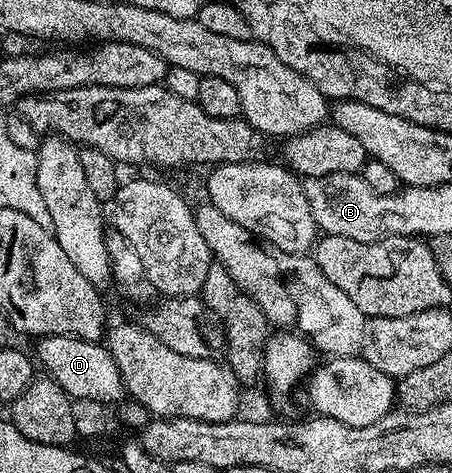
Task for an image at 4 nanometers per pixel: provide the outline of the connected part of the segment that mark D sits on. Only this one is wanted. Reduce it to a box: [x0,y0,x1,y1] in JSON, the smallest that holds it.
[36,337,123,403]

